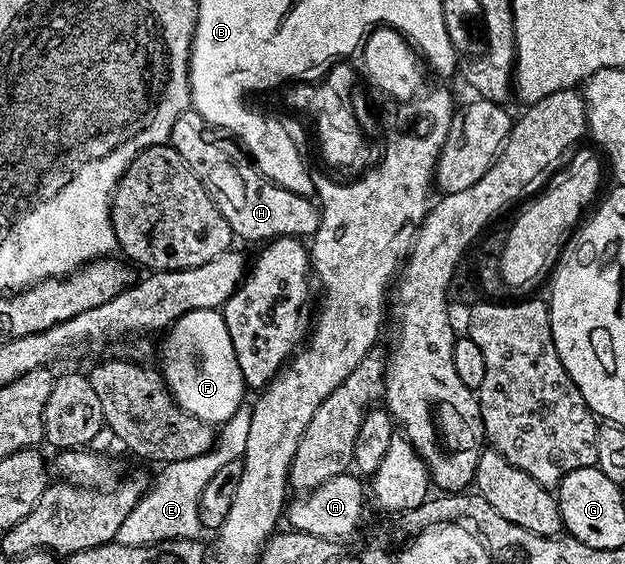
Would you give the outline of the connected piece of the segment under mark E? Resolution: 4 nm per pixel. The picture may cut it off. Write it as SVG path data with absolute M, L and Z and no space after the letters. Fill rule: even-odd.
M243 403L240 409L219 428L214 448L206 451L200 457L189 458L186 461L167 463L162 471L174 475L174 479L160 482L154 490L147 490L138 500L132 513L124 519L117 529L115 542L132 547L142 547L144 544L160 543L168 539L199 538L202 533L199 511L201 495L210 479L232 460L241 459L247 449L248 434L252 425L253 406Z

